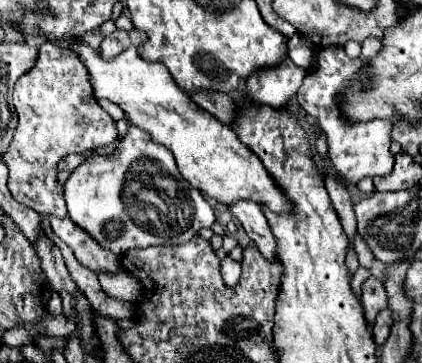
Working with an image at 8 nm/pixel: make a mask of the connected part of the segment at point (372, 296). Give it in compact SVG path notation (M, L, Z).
M370 277L362 285L362 307L364 307L364 313L366 313L366 319L368 319L370 327L374 325L376 315L388 307L386 289L384 289L384 285L378 277Z

